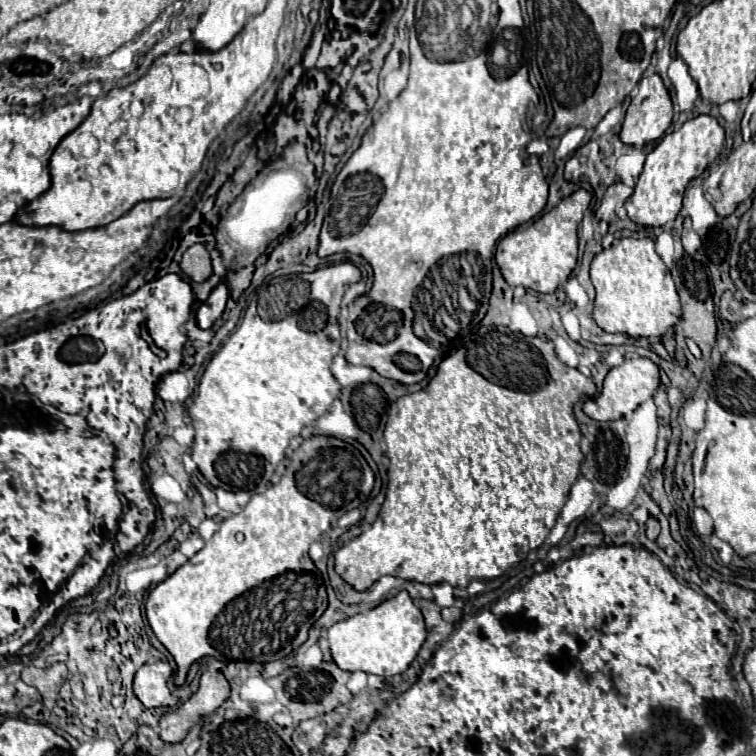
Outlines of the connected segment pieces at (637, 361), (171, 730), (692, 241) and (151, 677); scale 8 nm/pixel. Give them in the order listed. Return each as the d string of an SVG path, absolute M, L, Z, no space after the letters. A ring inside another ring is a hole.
M645 357L627 359L625 363L621 363L619 367L613 367L607 373L605 383L603 383L603 391L597 397L591 397L585 401L583 413L591 419L597 419L597 421L621 419L627 413L635 411L641 403L651 399L657 387L659 387L659 367L651 359L645 359Z
M205 671L201 675L199 691L185 701L177 711L161 717L161 739L167 743L179 743L185 739L189 729L203 717L213 713L231 693L229 681L221 671Z
M685 219L685 223L683 223L683 233L681 233L681 239L683 239L683 247L685 247L685 251L689 253L689 255L693 255L702 247L702 241L691 229L691 221L689 219Z
M155 661L143 665L135 673L133 691L145 707L173 707L177 699L171 695L167 681L171 679L173 669L167 661Z

